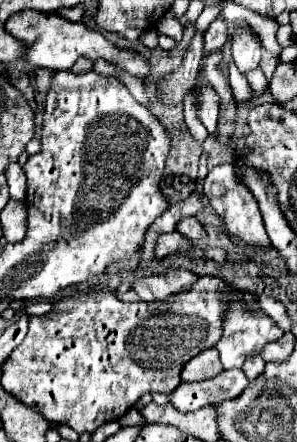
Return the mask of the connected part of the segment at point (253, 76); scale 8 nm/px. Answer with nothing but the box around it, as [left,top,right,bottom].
[246,68,268,94]

